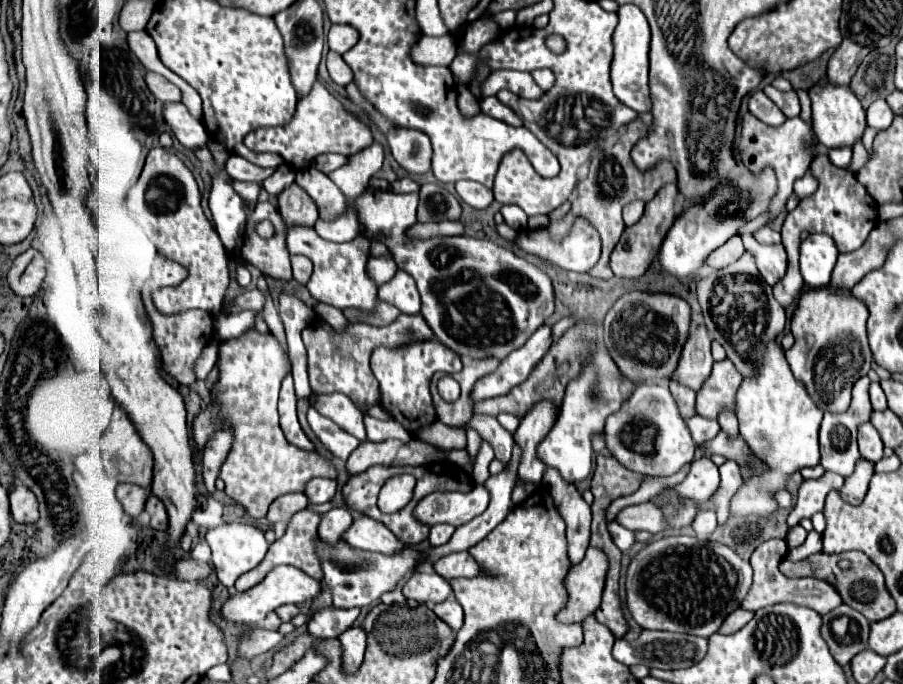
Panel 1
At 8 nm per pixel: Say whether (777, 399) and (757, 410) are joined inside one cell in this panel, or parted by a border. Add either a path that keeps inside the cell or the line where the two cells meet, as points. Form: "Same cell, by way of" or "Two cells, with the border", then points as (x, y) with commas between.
Same cell, by way of (774, 416)

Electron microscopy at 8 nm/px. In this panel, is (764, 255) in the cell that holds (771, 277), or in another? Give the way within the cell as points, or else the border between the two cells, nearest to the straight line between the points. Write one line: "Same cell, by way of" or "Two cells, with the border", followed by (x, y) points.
Same cell, by way of (763, 266)

